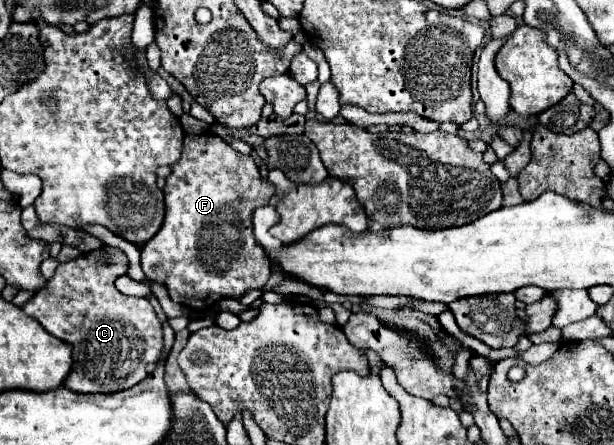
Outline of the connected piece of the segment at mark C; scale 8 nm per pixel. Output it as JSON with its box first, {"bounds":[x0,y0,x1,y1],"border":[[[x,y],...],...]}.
{"bounds":[23,246,163,394],"border":[[[103,246],[103,252],[109,254],[107,262],[101,258],[101,250],[93,250],[59,264],[45,289],[23,306],[23,310],[49,334],[71,346],[73,366],[63,386],[83,394],[133,388],[147,378],[145,366],[157,362],[163,350],[161,324],[149,300],[123,296],[115,288],[115,278],[127,274],[127,256],[119,248],[109,246]]]}

